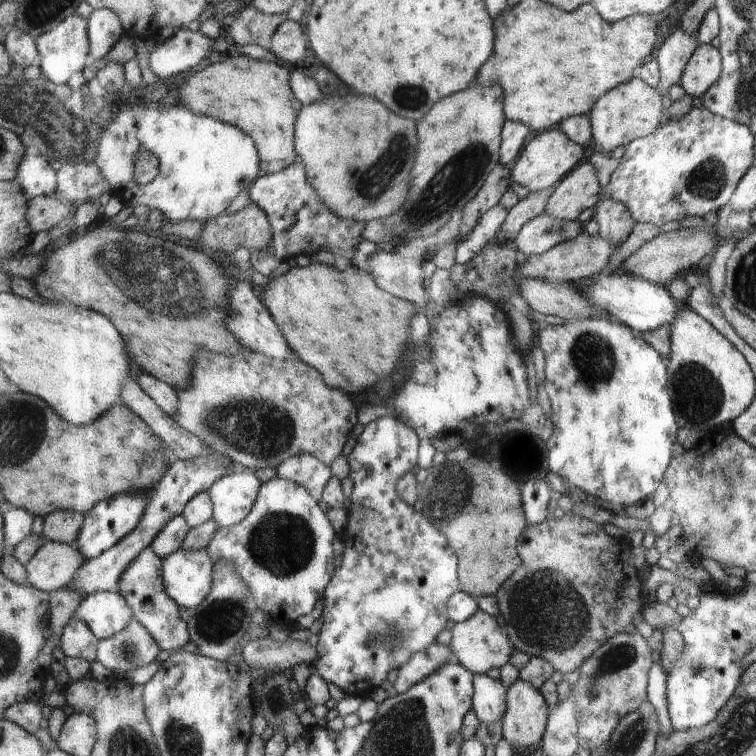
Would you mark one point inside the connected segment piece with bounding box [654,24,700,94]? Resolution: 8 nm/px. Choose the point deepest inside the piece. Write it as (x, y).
(673, 54)

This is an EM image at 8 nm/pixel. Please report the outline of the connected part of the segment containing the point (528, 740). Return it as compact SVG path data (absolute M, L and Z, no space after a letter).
M518 678L507 688L507 712L501 723L503 737L514 751L523 751L543 740L548 706L540 690Z

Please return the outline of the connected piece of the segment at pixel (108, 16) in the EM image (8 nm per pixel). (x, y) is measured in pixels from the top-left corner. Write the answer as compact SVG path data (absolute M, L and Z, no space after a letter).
M94 8L89 16L89 35L91 36L91 55L93 62L104 58L105 54L120 40L124 34L121 20L112 9Z

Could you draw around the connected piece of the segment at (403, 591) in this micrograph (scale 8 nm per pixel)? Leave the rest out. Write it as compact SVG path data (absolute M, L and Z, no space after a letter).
M396 416L375 419L364 425L363 432L357 438L356 445L350 454L348 454L350 472L349 477L354 481L351 496L347 499L347 519L354 528L341 543L342 558L340 570L336 570L330 584L327 586L326 596L324 597L324 608L321 615L323 625L321 632L315 637L313 649L315 650L315 660L312 662L313 672L320 675L327 683L333 682L346 695L358 696L359 694L370 694L372 688L380 686L388 678L388 672L392 668L400 668L411 660L416 653L422 653L432 646L436 636L446 628L448 622L447 606L449 599L454 594L460 592L460 582L456 576L456 554L454 549L448 546L444 534L436 528L436 524L422 512L414 510L413 505L404 502L397 488L400 476L410 472L416 464L416 454L418 452L418 437L416 431L409 427L404 421L396 420Z

